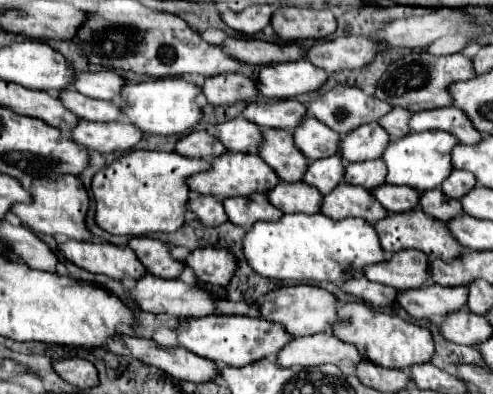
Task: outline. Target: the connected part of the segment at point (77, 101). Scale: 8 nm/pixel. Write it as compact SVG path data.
M66 89L60 93L62 103L86 121L120 121L124 117L122 107L116 101L100 101L80 95L76 89Z

